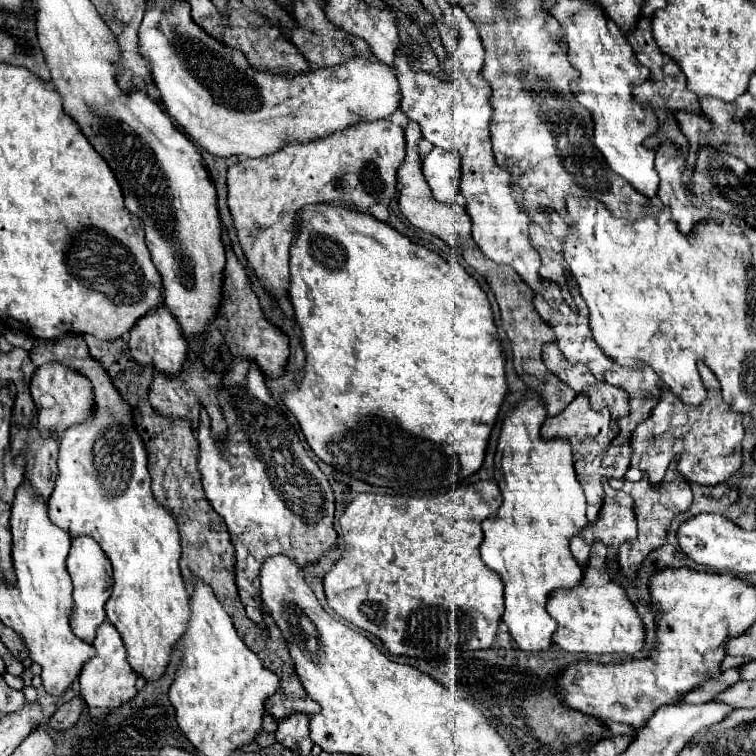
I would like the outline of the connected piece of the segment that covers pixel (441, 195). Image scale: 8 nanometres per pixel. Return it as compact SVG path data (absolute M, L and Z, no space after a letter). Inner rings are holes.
M433 147L433 151L423 159L423 175L437 201L447 205L455 203L461 181L461 159L455 151Z

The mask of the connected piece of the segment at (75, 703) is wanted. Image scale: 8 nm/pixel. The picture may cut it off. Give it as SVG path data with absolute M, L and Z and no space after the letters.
M81 695L73 697L71 701L67 701L65 705L61 705L61 707L49 717L49 725L51 725L53 729L59 729L59 731L73 727L73 725L79 721L79 717L81 717L83 707L85 707L83 697L81 697Z

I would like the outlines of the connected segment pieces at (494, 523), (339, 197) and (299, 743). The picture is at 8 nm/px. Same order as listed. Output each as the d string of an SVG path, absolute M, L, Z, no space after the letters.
M533 395L521 399L505 413L495 451L495 481L501 489L503 503L495 515L481 523L483 543L479 547L483 563L499 573L505 585L503 621L509 625L515 643L529 653L547 649L551 645L551 635L557 629L555 619L551 619L545 611L549 593L559 587L575 587L583 577L583 569L569 551L569 539L587 525L585 495L573 469L571 445L567 439L541 439L539 431L545 417L547 411L543 411L543 403L539 403Z
M379 119L375 123L371 121L359 121L355 125L349 125L341 131L335 131L331 135L325 135L325 137L319 137L315 141L289 141L285 147L281 147L277 153L271 153L271 155L265 155L265 157L257 157L257 159L243 159L235 165L229 167L227 171L227 187L229 187L229 209L231 209L231 215L233 215L233 221L235 221L235 229L237 229L237 235L239 235L239 243L245 251L245 257L247 261L251 263L255 275L261 279L261 283L265 285L265 289L271 293L271 295L281 295L281 293L287 293L289 289L289 245L291 245L291 239L293 239L293 223L295 223L295 213L297 209L305 207L305 205L311 205L311 203L329 203L329 201L343 201L343 203L353 203L361 209L367 209L371 207L377 197L379 199L391 199L395 197L397 193L397 167L403 163L405 159L405 137L403 137L403 129L397 127L395 123L387 121L387 119Z
M301 713L283 717L277 723L275 737L279 743L283 743L297 755L309 755L314 745L309 737L309 717Z

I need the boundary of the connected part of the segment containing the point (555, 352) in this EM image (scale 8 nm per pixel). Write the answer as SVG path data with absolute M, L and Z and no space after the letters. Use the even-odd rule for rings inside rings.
M551 344L544 347L542 352L542 359L546 367L549 369L549 371L554 372L555 374L555 364L557 360L557 357L564 358L561 351L559 350L557 344Z

